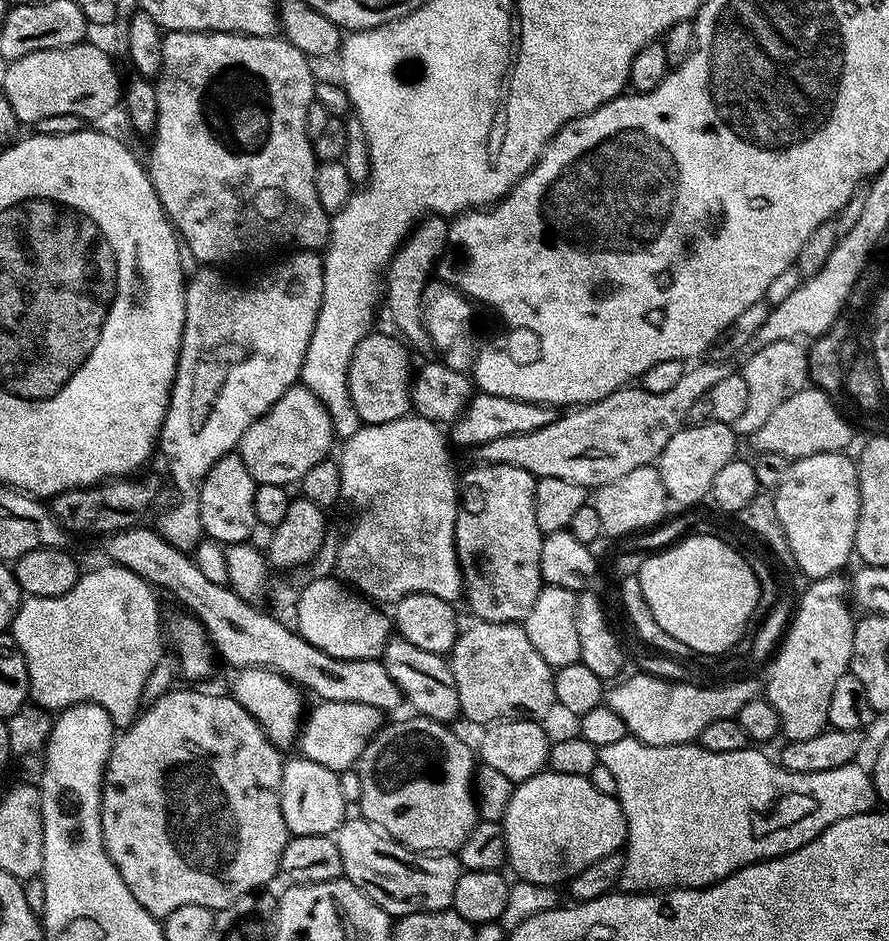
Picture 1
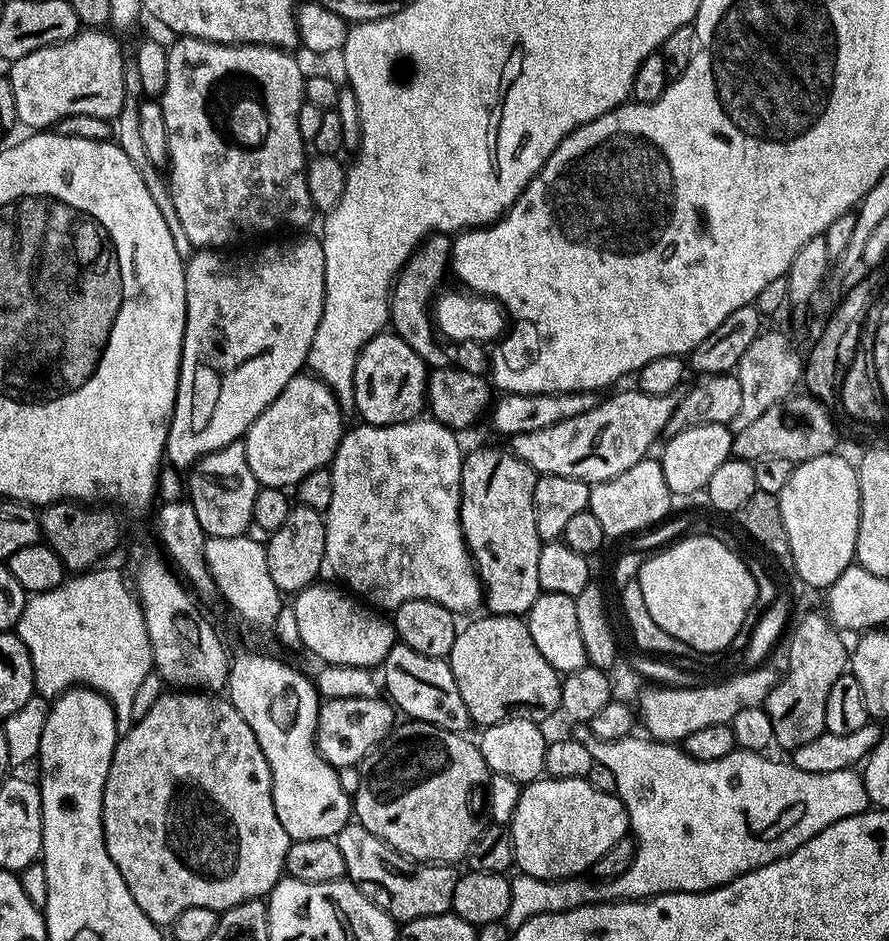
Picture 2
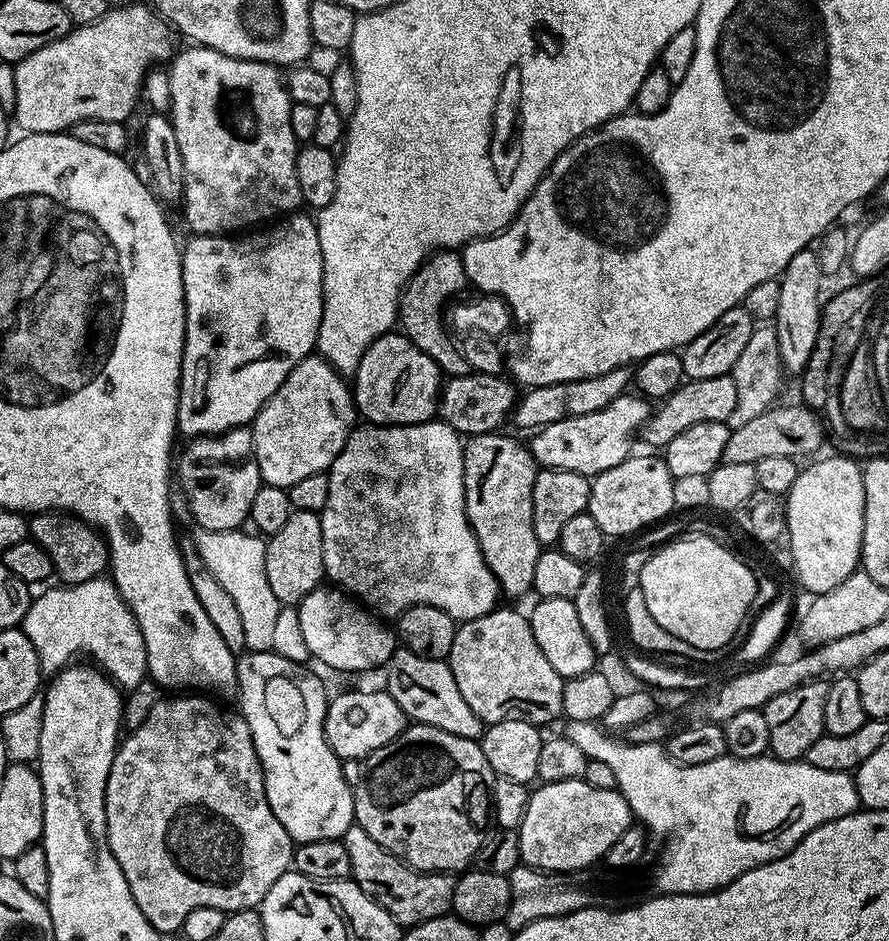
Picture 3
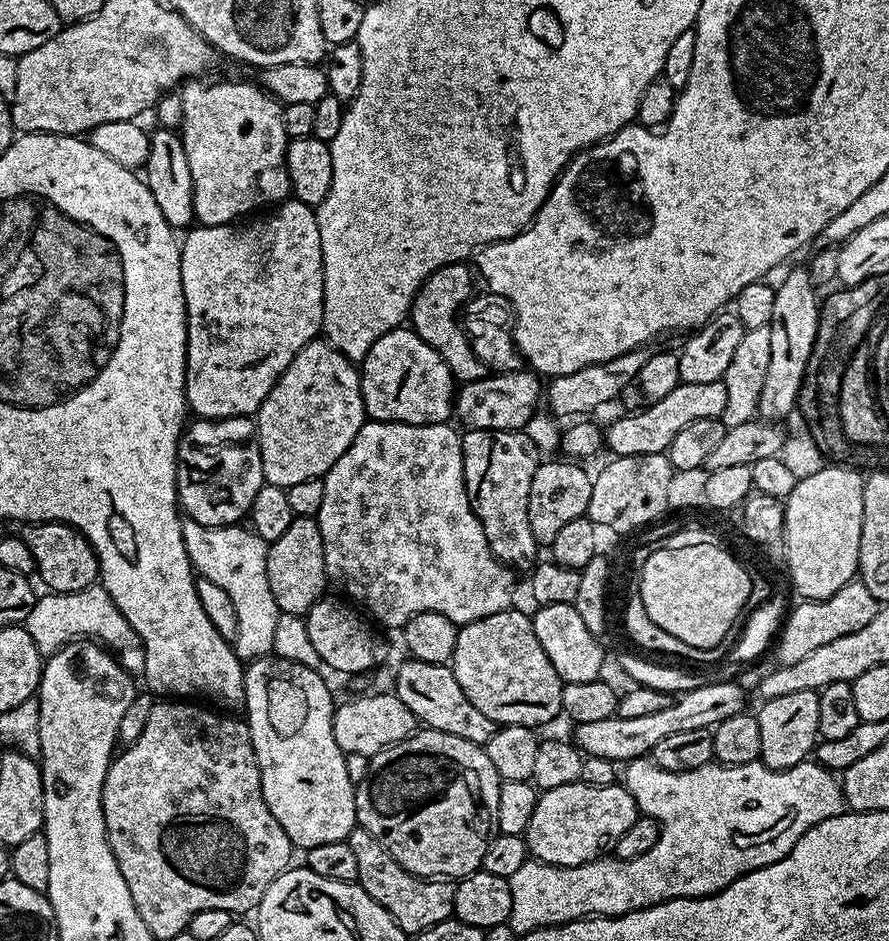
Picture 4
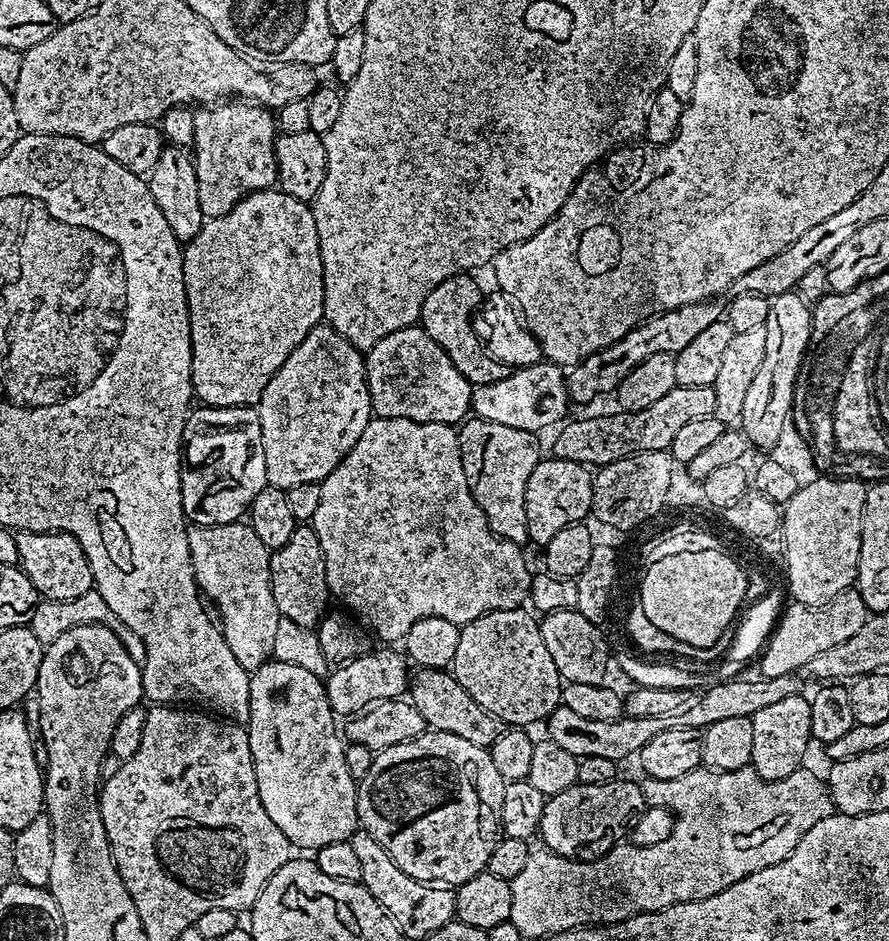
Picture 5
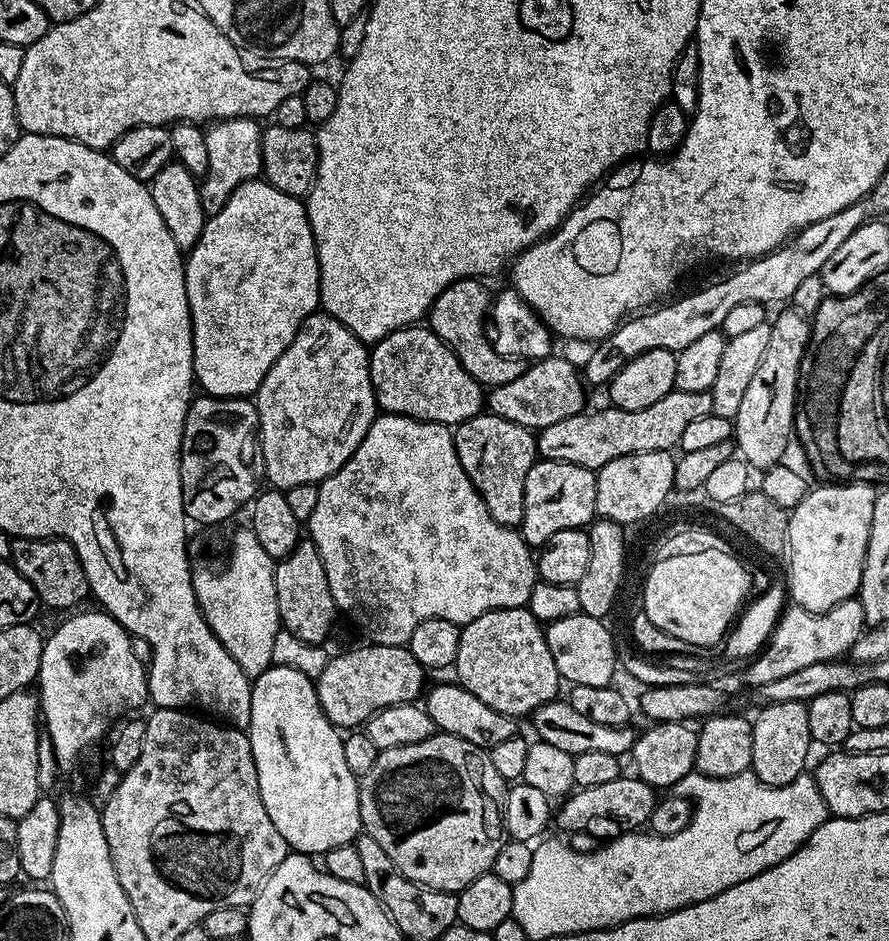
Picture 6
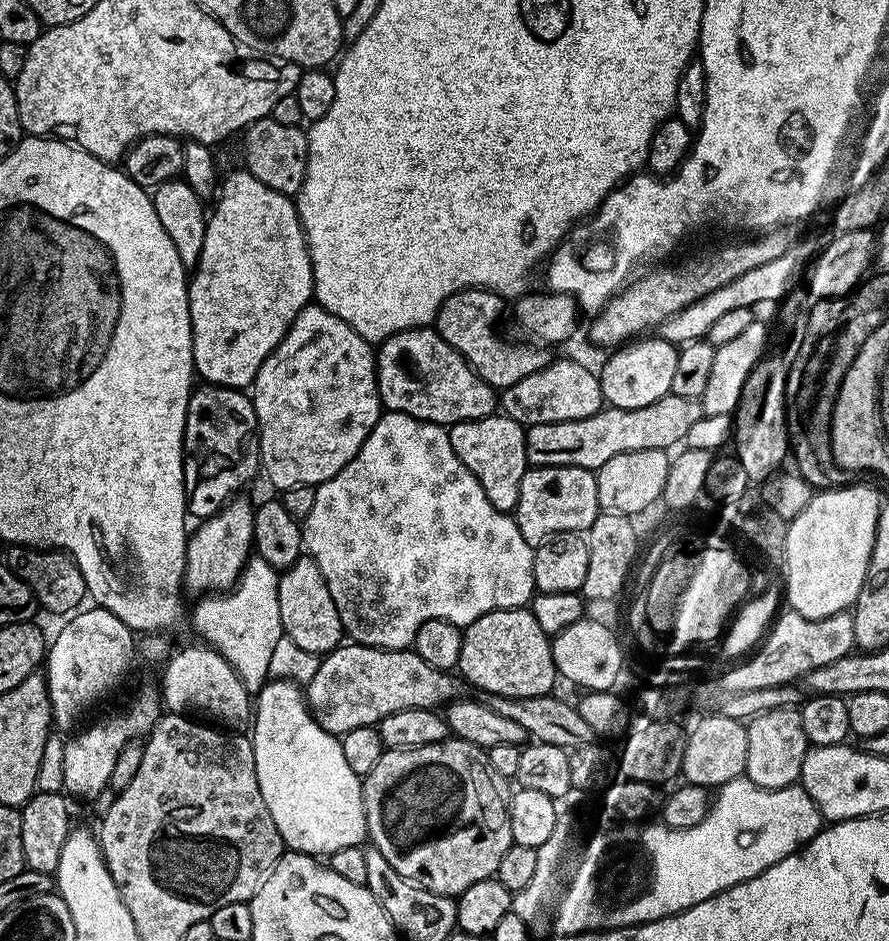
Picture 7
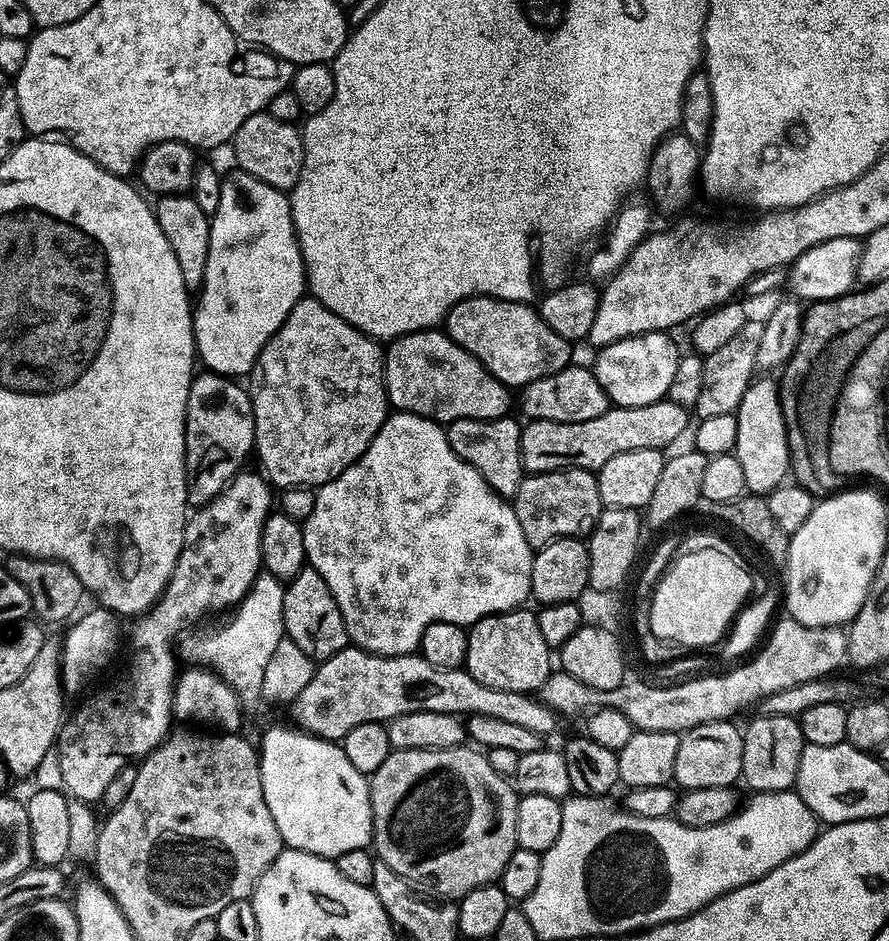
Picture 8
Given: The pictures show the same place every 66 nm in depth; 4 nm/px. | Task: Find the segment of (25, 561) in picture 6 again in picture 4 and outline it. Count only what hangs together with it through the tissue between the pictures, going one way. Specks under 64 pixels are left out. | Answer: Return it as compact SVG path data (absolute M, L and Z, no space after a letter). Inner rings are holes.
M42 522L21 527L18 535L26 546L30 546L30 554L34 554L36 563L35 575L45 584L48 592L70 594L78 590L86 590L100 578L100 563L90 542L78 529L62 522Z

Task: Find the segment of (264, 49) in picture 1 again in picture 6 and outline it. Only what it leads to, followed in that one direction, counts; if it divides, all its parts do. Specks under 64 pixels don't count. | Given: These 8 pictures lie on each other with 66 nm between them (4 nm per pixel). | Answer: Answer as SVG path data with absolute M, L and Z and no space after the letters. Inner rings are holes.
M239 116L233 120L221 120L213 123L205 131L207 153L210 156L209 170L199 181L200 201L205 217L218 214L222 206L248 180L257 179L261 175L264 163L262 162L262 131L261 125L255 119Z

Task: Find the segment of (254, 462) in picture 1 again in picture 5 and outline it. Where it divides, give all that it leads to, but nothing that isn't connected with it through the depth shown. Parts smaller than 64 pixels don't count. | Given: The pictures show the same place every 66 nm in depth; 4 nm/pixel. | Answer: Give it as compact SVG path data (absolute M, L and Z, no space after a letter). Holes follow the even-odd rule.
M321 322L310 330L310 334L306 334L306 338L302 338L302 342L298 342L294 354L290 354L290 358L286 358L286 362L282 362L282 366L278 366L274 378L270 378L270 382L266 382L266 390L262 390L258 411L262 426L262 450L266 454L266 478L271 487L287 490L290 486L302 486L302 482L319 484L336 469L338 462L342 462L342 458L346 458L346 454L352 449L354 442L358 442L358 438L362 438L362 430L366 430L366 426L374 418L364 361L365 357L362 355L361 349L355 348L349 340L342 338L342 334L329 328L327 323Z

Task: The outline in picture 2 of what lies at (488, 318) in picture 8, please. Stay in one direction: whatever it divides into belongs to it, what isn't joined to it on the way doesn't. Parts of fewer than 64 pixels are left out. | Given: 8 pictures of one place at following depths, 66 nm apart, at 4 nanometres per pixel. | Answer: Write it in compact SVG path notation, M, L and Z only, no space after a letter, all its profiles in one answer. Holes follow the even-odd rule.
M448 234L428 236L412 251L412 257L400 267L400 272L392 284L392 296L388 299L388 319L391 331L396 333L418 358L422 358L429 369L447 368L450 364L450 352L434 327L434 316L430 309L434 297L441 291L440 283L444 275L449 275L452 262L453 237Z

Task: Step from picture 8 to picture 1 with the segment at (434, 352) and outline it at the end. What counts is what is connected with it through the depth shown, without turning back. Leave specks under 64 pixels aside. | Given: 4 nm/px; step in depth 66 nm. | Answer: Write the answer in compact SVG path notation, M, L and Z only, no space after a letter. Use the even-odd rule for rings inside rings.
M379 330L369 332L362 338L362 342L358 342L350 358L348 389L354 402L354 410L358 410L364 424L394 422L409 415L412 406L414 368L413 365L408 365L410 352L395 335L392 336Z

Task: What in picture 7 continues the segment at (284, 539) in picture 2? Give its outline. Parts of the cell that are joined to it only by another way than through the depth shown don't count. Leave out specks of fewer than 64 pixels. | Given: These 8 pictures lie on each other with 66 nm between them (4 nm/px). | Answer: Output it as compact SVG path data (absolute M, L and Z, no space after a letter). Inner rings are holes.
M301 554L294 566L279 573L279 578L278 605L283 635L302 646L302 650L310 650L310 654L321 658L339 648L346 633L342 618L338 618L338 606L334 606L334 598L330 598L330 586L326 586L326 578L322 578L322 570L318 570L318 562Z

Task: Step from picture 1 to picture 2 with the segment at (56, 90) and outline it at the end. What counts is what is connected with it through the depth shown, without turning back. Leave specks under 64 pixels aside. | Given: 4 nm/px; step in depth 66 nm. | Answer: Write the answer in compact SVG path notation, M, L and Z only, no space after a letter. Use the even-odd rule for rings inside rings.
M81 30L66 42L34 50L26 58L11 61L6 78L14 86L14 106L18 106L18 121L28 130L48 130L70 114L94 114L103 120L116 118L122 110L124 100L123 64L126 54L120 49L113 33L108 30Z

